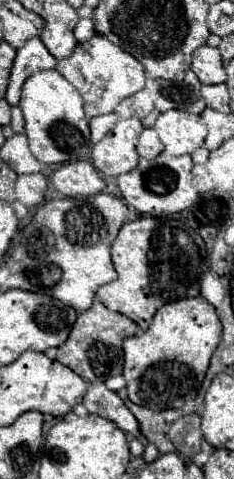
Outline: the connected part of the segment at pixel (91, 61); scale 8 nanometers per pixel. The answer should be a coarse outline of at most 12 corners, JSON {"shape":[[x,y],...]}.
{"shape":[[99,32],[55,68],[97,114],[141,90],[143,64]]}

